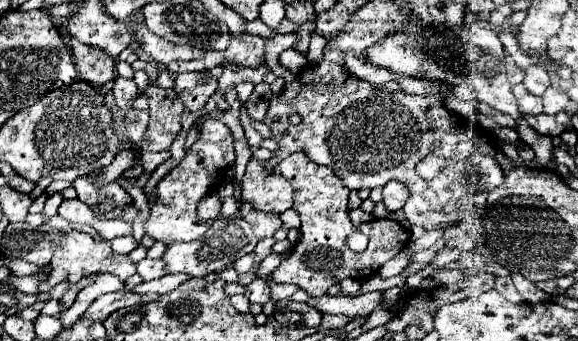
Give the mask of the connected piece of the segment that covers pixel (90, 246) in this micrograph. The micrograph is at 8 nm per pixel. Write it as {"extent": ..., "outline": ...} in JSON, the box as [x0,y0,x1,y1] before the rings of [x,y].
{"extent":[44,216,136,286],"outline":[[[44,216],[44,226],[54,228],[62,236],[60,246],[56,244],[56,248],[54,248],[50,286],[56,286],[56,284],[60,284],[66,278],[68,278],[68,282],[74,284],[74,282],[82,280],[82,276],[96,274],[96,272],[116,274],[122,282],[126,282],[126,278],[130,278],[130,276],[136,274],[136,264],[128,258],[128,254],[116,254],[116,252],[112,252],[108,240],[98,240],[98,238],[92,238],[90,234],[86,234],[86,232],[74,230],[72,224],[68,220],[64,220],[62,216],[54,216],[54,218]]]}

